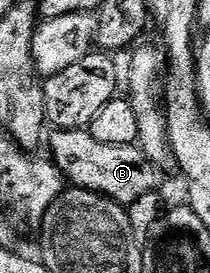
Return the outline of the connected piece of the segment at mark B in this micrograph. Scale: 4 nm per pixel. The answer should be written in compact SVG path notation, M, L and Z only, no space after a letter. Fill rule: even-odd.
M87 129L56 130L53 135L51 161L56 163L73 187L104 194L125 208L132 206L134 200L155 194L161 189L161 167L150 161L139 145L102 144L99 140L94 140Z

